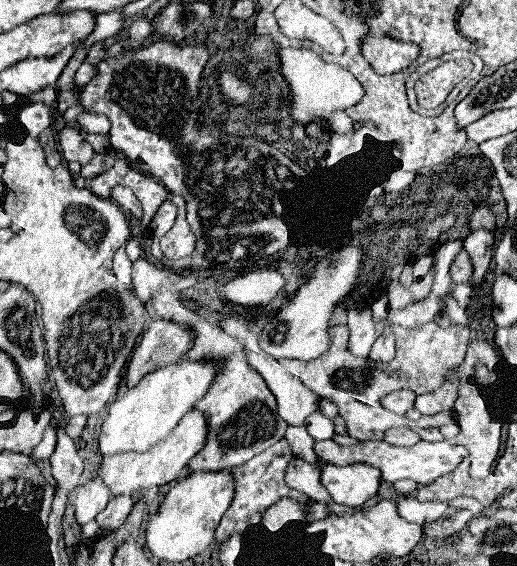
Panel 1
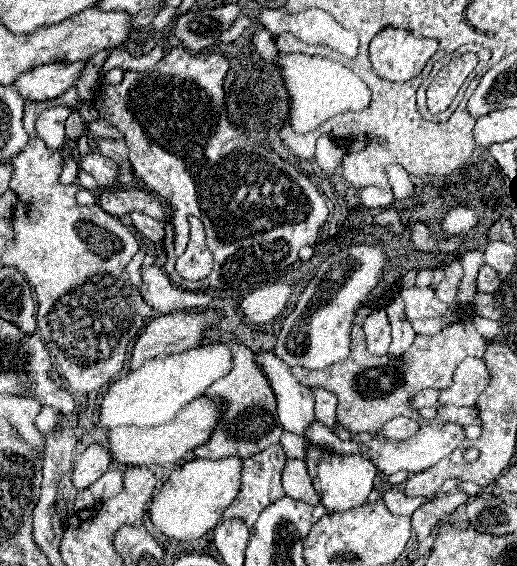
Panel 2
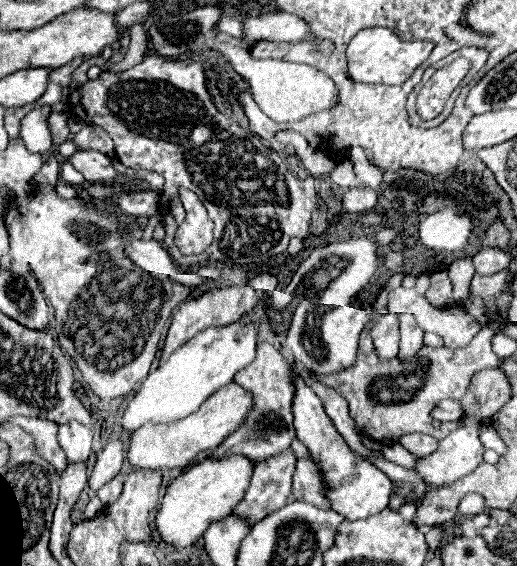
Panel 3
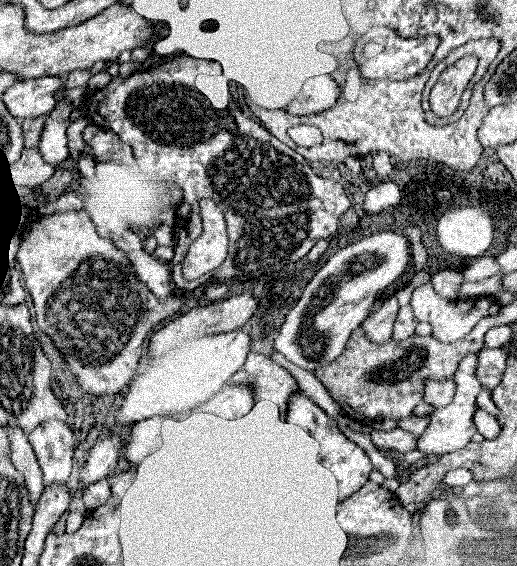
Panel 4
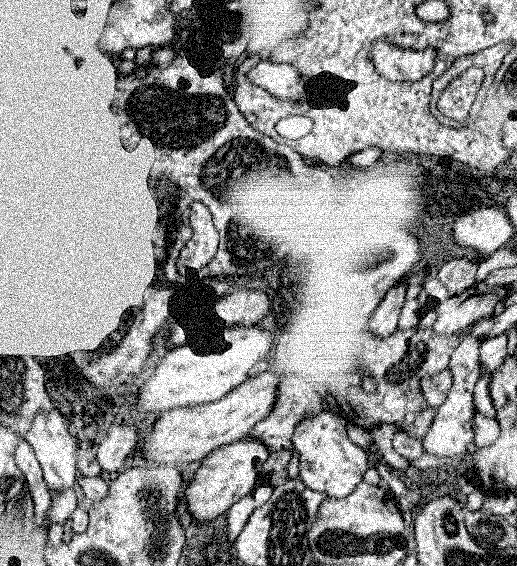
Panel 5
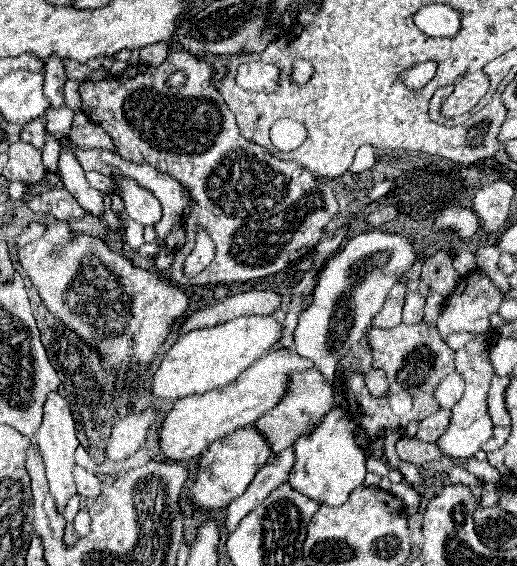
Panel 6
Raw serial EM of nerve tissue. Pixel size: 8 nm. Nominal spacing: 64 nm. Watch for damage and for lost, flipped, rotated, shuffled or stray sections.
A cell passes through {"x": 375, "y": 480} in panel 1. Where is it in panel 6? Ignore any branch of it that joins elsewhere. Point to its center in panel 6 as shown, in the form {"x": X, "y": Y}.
{"x": 329, "y": 465}

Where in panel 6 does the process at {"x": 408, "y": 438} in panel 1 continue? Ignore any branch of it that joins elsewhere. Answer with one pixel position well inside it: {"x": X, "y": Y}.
{"x": 429, "y": 431}

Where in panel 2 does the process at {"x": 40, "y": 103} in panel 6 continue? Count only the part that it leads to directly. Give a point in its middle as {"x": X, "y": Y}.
{"x": 43, "y": 83}

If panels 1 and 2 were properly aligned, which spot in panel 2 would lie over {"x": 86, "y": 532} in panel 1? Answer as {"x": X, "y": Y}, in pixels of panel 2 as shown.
{"x": 81, "y": 503}

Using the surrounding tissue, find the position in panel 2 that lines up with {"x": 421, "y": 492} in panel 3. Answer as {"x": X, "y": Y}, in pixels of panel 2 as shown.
{"x": 405, "y": 475}

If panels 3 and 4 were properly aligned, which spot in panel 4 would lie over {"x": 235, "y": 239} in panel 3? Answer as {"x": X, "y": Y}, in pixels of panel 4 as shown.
{"x": 250, "y": 251}

